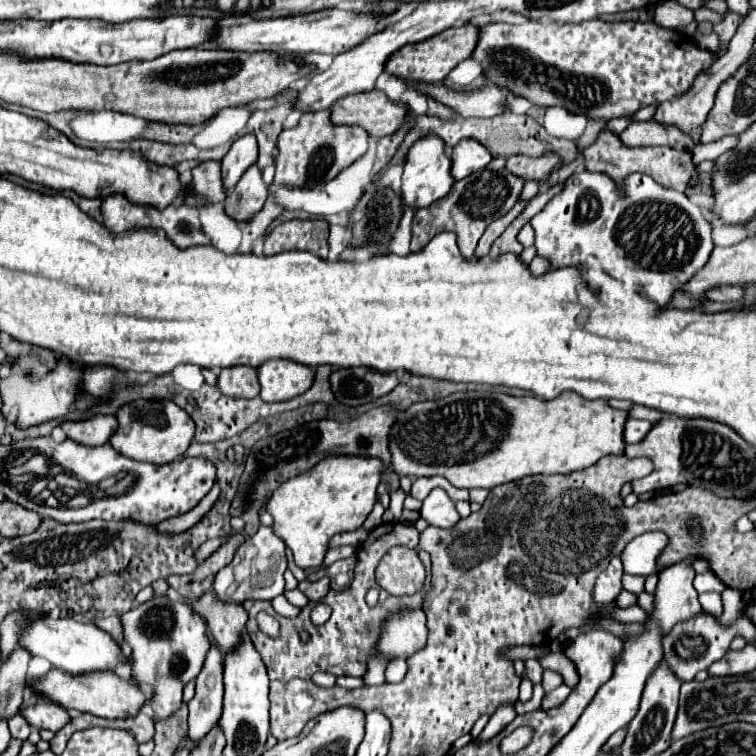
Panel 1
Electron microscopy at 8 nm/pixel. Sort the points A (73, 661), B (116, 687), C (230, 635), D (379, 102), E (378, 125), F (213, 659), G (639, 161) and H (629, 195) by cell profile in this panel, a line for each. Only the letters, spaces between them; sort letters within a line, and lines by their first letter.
A
B
C
D E
F
G
H

